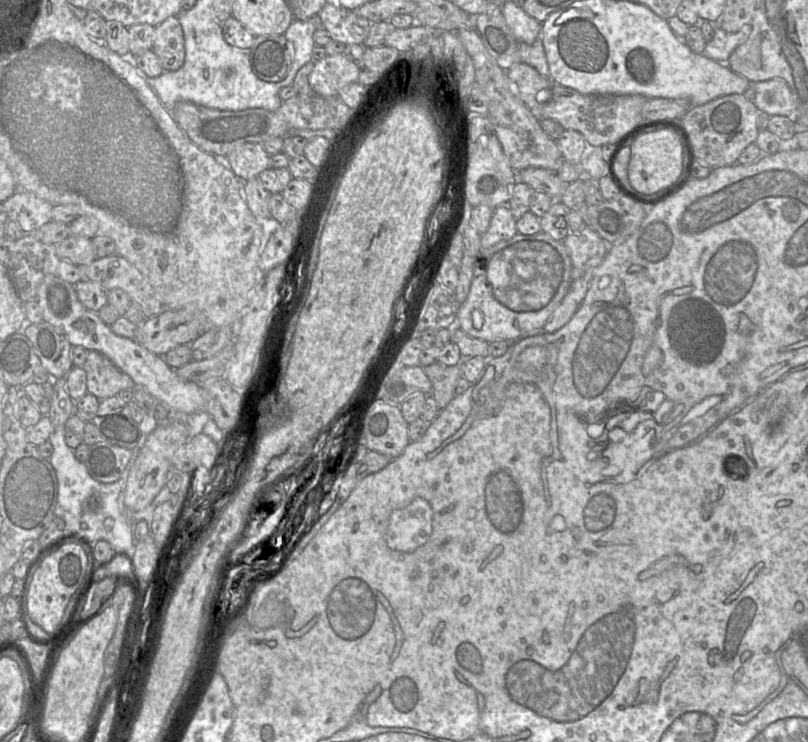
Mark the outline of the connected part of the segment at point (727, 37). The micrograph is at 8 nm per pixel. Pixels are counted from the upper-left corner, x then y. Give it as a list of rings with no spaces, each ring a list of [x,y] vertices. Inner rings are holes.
[[[719,22],[713,24],[715,29],[714,37],[707,42],[703,54],[710,59],[726,64],[733,51],[748,39],[752,27],[751,24],[748,24],[738,32],[729,33],[719,27]]]

